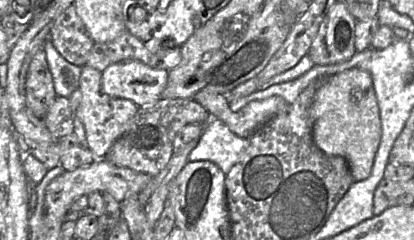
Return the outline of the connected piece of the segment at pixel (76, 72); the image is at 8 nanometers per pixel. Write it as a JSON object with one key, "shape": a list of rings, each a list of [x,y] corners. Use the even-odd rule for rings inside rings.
{"shape":[[[47,39],[43,45],[57,96],[69,98],[79,88],[82,67],[68,62]]]}

